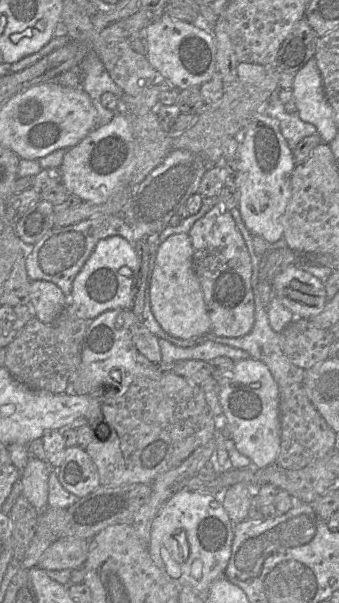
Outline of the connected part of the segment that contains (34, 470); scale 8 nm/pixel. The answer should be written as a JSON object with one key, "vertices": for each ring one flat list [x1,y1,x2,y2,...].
{"vertices":[[30,456,25,468,20,471,21,495,39,511,48,507,48,479,51,470,49,463]]}

